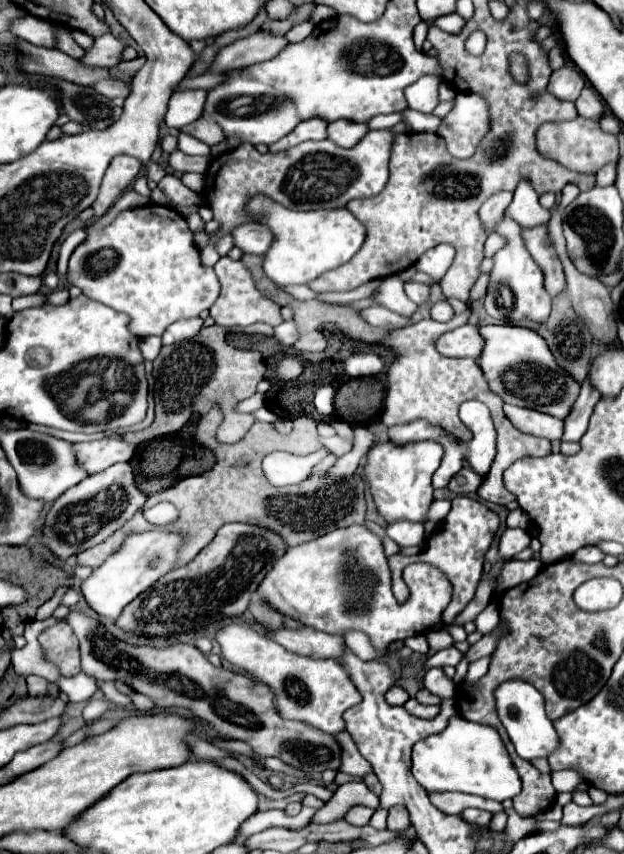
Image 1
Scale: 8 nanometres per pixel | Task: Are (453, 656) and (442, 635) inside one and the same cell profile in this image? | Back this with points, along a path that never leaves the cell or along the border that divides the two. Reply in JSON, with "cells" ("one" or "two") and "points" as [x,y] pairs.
{"cells":"two","points":[[428,658],[436,654],[437,652],[454,645]]}

